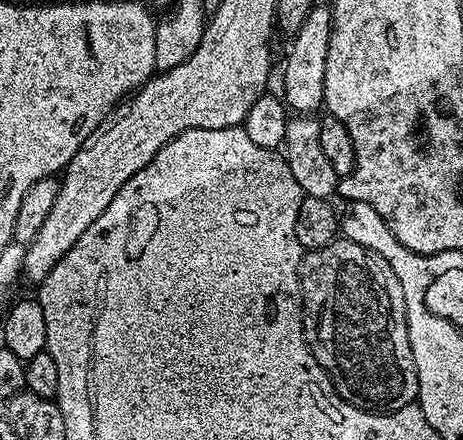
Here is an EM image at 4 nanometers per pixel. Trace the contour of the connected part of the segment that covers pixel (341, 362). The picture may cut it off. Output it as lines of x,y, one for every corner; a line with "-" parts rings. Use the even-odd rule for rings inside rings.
343,237
333,239
330,245
326,245
322,249
305,251
303,259
300,260
300,302
304,308
304,336
308,342
308,347
318,361
318,365
322,365
322,369
331,377
332,383
336,386
336,392
347,403
363,411
383,413
385,411
397,411
406,405
417,402
420,390
418,389
418,373
414,365
414,353
410,349
406,301
402,297
402,285
398,281
394,269
390,269
386,257
374,253
374,249
363,247

